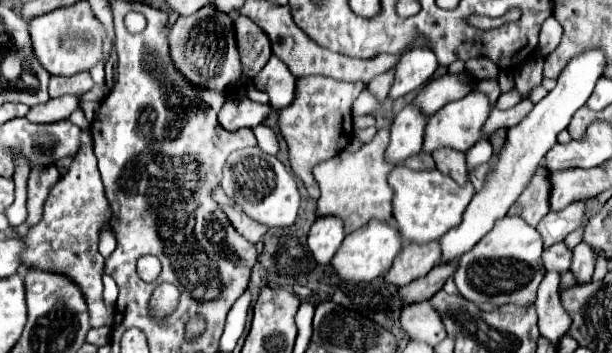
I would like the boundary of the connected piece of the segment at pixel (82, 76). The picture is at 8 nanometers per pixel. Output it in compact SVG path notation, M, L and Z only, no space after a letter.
M78 73L72 77L50 77L50 95L62 97L62 95L76 95L92 89L92 77L90 73Z

